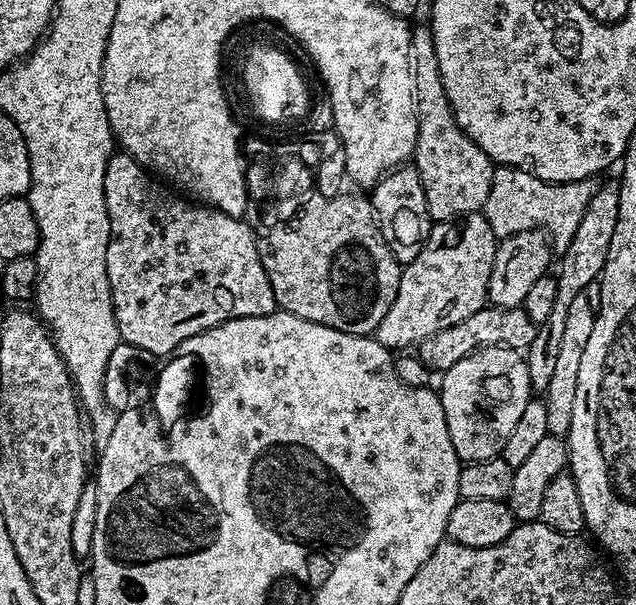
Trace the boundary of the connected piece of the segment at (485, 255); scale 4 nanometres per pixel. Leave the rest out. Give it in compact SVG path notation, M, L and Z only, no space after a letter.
M483 211L467 212L461 216L453 216L450 220L442 220L431 225L428 239L424 241L418 258L414 258L409 264L403 265L400 281L396 287L396 297L390 306L390 310L382 318L382 322L376 327L374 339L389 350L408 350L411 346L419 345L421 340L430 334L436 334L438 330L444 330L454 324L474 315L482 307L485 307L488 299L488 278L498 238L486 222Z

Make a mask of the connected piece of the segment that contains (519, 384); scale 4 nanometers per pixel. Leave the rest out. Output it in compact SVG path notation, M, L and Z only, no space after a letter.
M495 344L489 348L478 348L460 362L454 362L448 371L443 373L444 380L438 387L438 395L442 402L442 410L446 414L446 426L450 430L450 442L454 442L454 450L461 461L491 460L499 457L506 446L506 438L514 431L518 418L522 418L522 410L526 410L534 393L531 388L527 362L517 349L504 348Z

